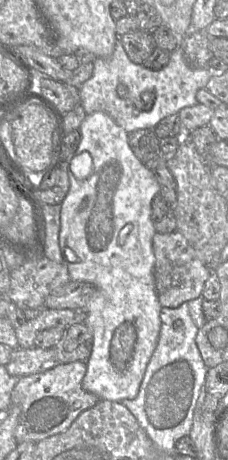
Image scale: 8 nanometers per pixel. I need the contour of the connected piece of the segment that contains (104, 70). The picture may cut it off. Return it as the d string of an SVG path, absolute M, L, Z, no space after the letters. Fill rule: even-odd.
M118 38L114 51L107 58L96 57L93 62L93 74L79 88L80 103L82 104L86 115L96 111L102 111L108 114L119 126L127 133L144 128L154 128L163 118L170 116L185 107L198 104L196 93L205 88L211 75L209 69L192 69L188 66L184 58L184 51L177 47L171 52L169 62L160 70L151 70L141 64L136 64L130 60L124 47ZM144 94L152 94L151 106L145 109Z

